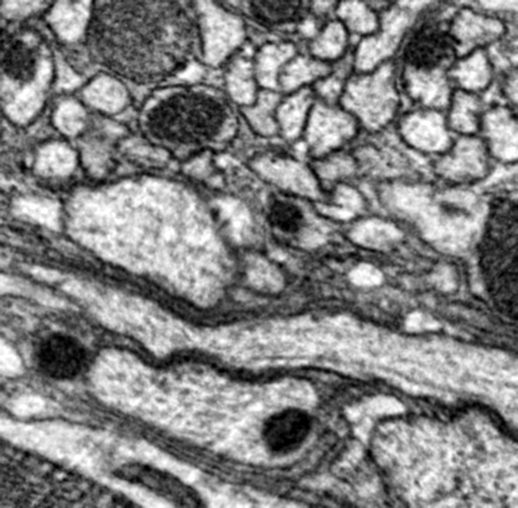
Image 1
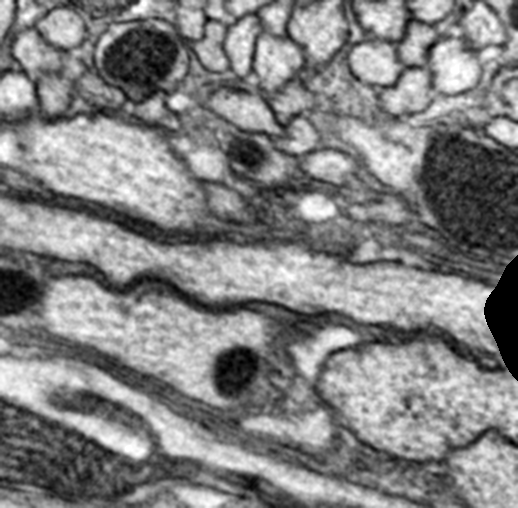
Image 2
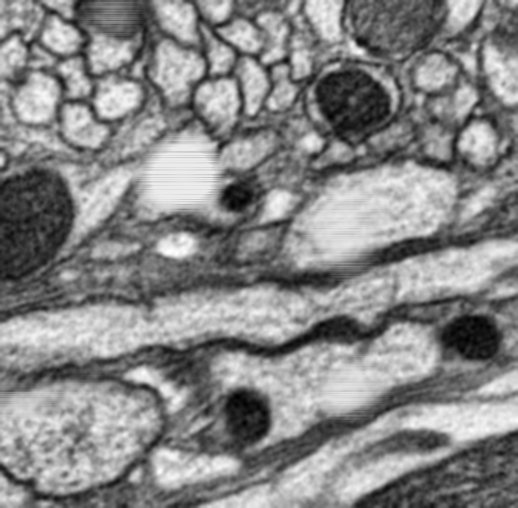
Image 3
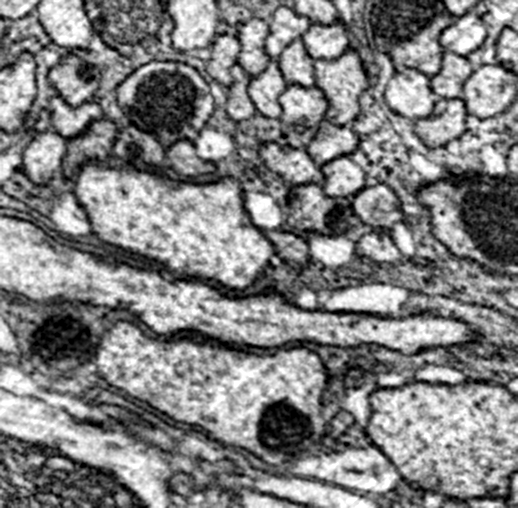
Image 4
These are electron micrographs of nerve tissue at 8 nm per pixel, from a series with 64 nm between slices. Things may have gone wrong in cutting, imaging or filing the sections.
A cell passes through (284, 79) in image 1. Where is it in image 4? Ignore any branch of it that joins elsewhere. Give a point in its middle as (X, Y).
(285, 26)

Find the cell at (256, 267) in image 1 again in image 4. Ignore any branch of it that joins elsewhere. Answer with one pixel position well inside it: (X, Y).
(294, 251)

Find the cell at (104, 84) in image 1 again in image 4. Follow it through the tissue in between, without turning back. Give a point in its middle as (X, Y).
(77, 83)

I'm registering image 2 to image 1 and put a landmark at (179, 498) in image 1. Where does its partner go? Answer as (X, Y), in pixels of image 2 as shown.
(131, 428)

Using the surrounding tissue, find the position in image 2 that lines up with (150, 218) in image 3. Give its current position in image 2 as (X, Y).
(341, 181)

